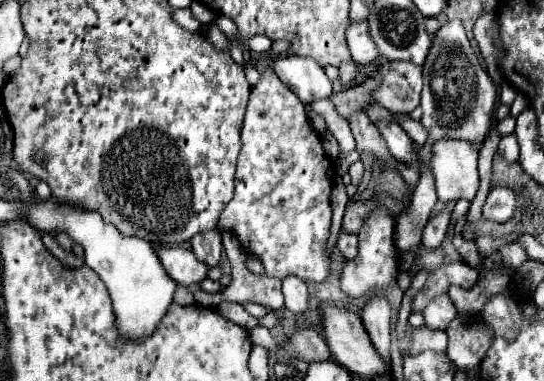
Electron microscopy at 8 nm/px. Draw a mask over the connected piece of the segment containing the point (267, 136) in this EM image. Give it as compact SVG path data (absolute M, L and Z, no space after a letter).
M264 71L260 83L250 93L250 103L242 127L242 149L236 165L234 197L224 207L218 227L232 233L242 249L258 257L268 277L286 279L294 275L302 281L322 283L330 273L326 241L330 235L330 191L334 183L334 165L326 157L318 133L310 127L300 99L278 81L274 71Z

